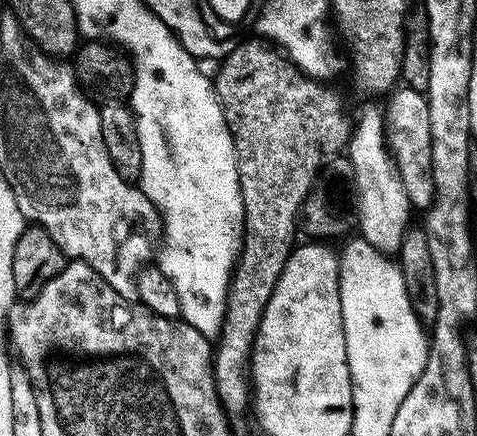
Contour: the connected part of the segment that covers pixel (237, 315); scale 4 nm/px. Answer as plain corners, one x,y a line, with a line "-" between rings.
241,40
214,73
216,94
240,161
238,175
244,204
244,238
240,240
240,255
228,285
228,309
212,358
220,402
232,415
250,409
252,344
278,275
282,275
282,267
286,267
286,259
297,244
300,206
316,184
322,166
345,148
350,136
350,117
348,121
335,91
309,79
279,48
255,40

